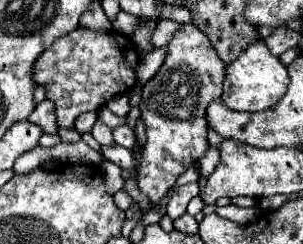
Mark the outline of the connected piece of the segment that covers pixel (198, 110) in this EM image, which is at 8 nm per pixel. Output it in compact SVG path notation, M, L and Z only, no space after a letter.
M183 24L167 48L167 58L159 72L143 86L139 104L141 118L147 124L147 144L139 160L137 184L149 196L153 208L173 188L175 180L195 160L205 156L209 148L205 110L211 100L221 98L225 78L225 62L197 26Z

